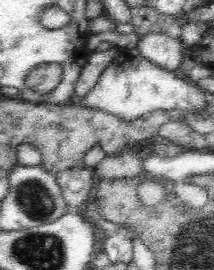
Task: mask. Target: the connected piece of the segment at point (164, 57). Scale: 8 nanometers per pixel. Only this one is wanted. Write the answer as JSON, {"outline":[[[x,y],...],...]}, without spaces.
{"outline":[[[149,31],[140,37],[136,48],[144,59],[175,73],[183,58],[180,40],[170,33]]]}

